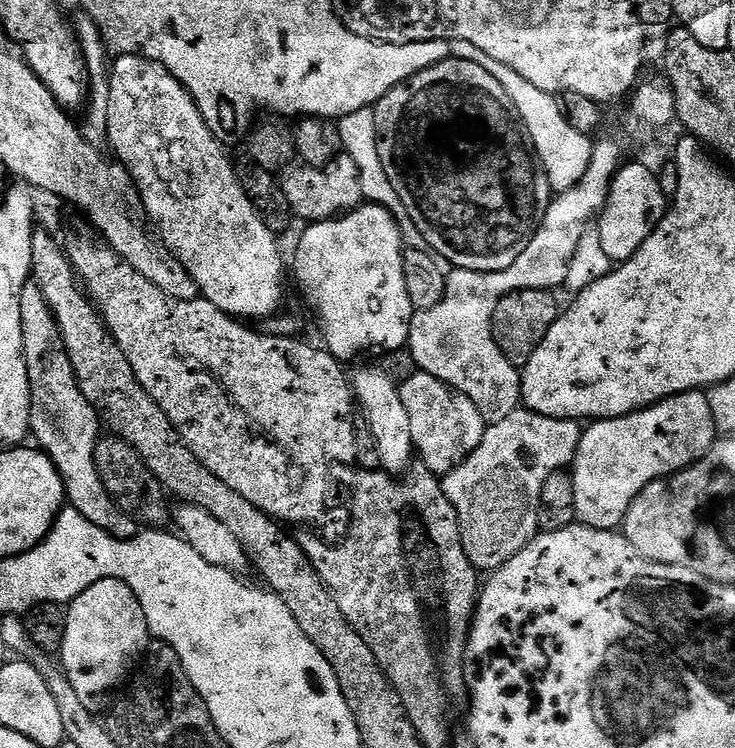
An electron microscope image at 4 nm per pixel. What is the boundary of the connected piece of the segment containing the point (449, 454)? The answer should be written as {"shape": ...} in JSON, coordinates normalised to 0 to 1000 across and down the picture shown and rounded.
{"shape":[[[570,495],[562,496],[562,499],[551,513],[543,515],[547,543],[552,543],[552,555],[558,563],[561,598],[570,619],[578,620],[590,635],[603,639],[648,600],[650,591],[656,591],[661,568],[656,553],[650,553],[650,543],[645,543],[645,537],[639,537],[639,532],[634,532],[626,524],[619,524],[616,519],[608,519],[600,508],[585,500]]]}

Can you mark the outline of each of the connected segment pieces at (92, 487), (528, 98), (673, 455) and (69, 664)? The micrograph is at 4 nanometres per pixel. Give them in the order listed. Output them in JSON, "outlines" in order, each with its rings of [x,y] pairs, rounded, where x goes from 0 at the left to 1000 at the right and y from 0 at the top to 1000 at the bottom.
{"outlines":[[[[39,377],[30,388],[27,413],[33,483],[44,528],[42,587],[56,604],[71,614],[87,646],[91,672],[106,682],[106,687],[112,687],[117,698],[128,698],[128,703],[155,721],[180,722],[188,715],[185,697],[170,690],[147,664],[144,650],[139,650],[133,628],[128,623],[128,602],[131,592],[139,586],[139,563],[128,543],[122,543],[122,537],[117,537],[117,532],[106,521],[106,511],[101,505],[101,495],[95,489],[87,460],[82,456],[73,420],[68,409],[63,409],[63,398],[57,398],[57,388],[52,388],[46,377]]],[[[616,53],[614,61],[614,79],[645,83],[645,88],[656,88],[661,99],[678,104],[683,120],[688,120],[694,136],[702,143],[702,154],[706,155],[718,176],[718,184],[729,201],[729,213],[735,215],[735,221],[740,223],[748,238],[752,258],[776,255],[778,250],[785,249],[786,243],[792,242],[792,235],[797,233],[799,223],[803,222],[808,187],[805,182],[786,179],[786,174],[781,174],[781,168],[770,163],[762,146],[761,132],[752,124],[732,120],[732,115],[716,110],[710,99],[699,99],[694,88],[683,88],[683,83],[672,83],[667,72],[656,72],[656,67],[650,67],[650,61],[639,56]]],[[[956,523],[929,524],[921,529],[906,532],[901,537],[887,540],[882,545],[873,547],[872,551],[860,551],[854,556],[846,559],[835,559],[834,561],[812,561],[801,566],[799,571],[789,579],[789,595],[784,603],[784,614],[776,622],[778,643],[781,644],[781,676],[784,678],[784,695],[790,701],[796,701],[800,706],[811,706],[816,711],[830,711],[842,707],[849,699],[849,689],[857,682],[857,676],[863,671],[863,666],[868,666],[868,660],[873,660],[873,655],[879,655],[879,650],[884,650],[891,642],[901,642],[912,636],[918,636],[927,631],[929,626],[940,626],[947,616],[954,615],[959,607],[969,599],[977,587],[974,566],[971,564],[971,553],[966,553],[966,537],[962,528]]],[[[140,775],[112,789],[112,794],[106,794],[106,799],[91,809],[90,822],[93,830],[79,873],[80,886],[95,917],[101,917],[101,928],[106,928],[112,944],[131,955],[140,944],[141,934],[163,913],[167,916],[176,908],[177,900],[201,870],[204,846],[199,821],[193,821],[193,810],[171,778]]]]}

